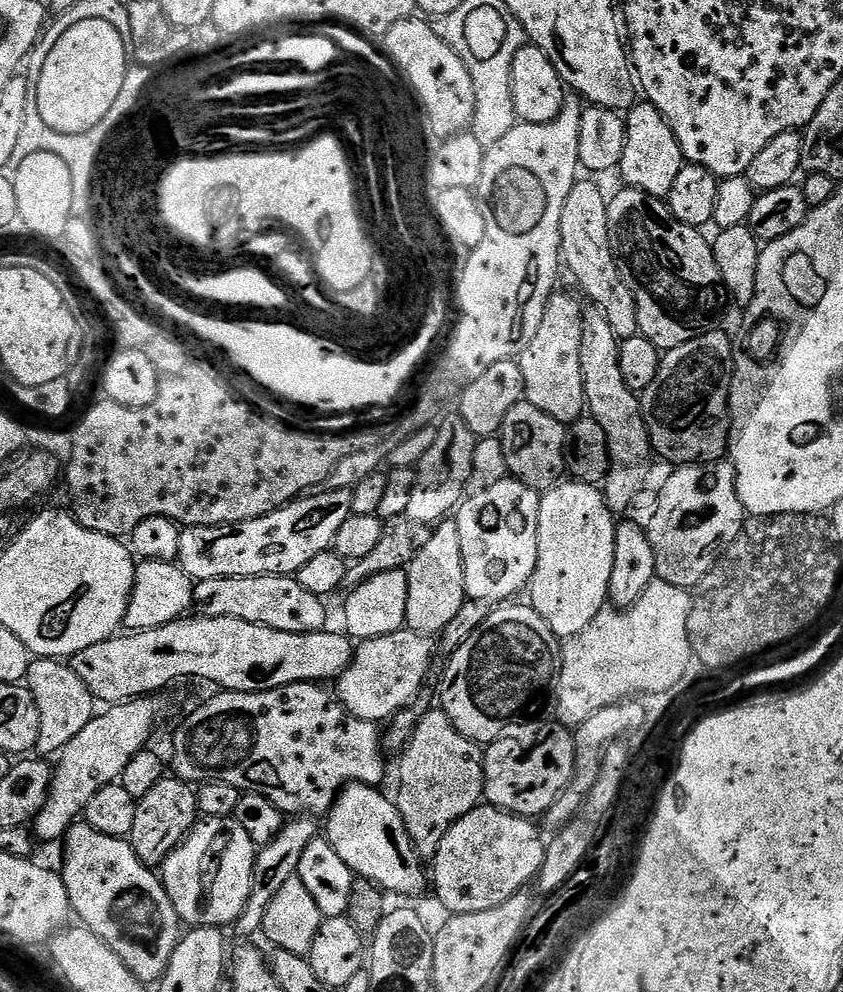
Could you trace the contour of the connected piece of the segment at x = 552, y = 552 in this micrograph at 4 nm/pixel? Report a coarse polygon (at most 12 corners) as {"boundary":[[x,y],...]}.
{"boundary":[[597,485],[541,495],[530,607],[561,641],[609,603]]}

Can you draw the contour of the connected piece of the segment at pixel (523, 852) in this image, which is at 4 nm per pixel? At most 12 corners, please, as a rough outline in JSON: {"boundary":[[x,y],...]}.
{"boundary":[[477,806],[442,838],[430,884],[452,914],[537,879],[531,819]]}

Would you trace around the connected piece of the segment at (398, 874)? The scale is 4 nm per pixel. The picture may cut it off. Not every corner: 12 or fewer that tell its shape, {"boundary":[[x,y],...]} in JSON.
{"boundary":[[349,784],[326,839],[353,876],[416,896],[426,868],[379,787]]}

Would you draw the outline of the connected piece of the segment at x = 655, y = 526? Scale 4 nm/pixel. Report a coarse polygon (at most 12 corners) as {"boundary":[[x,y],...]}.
{"boundary":[[686,464],[646,531],[657,577],[692,590],[744,531],[736,467]]}

